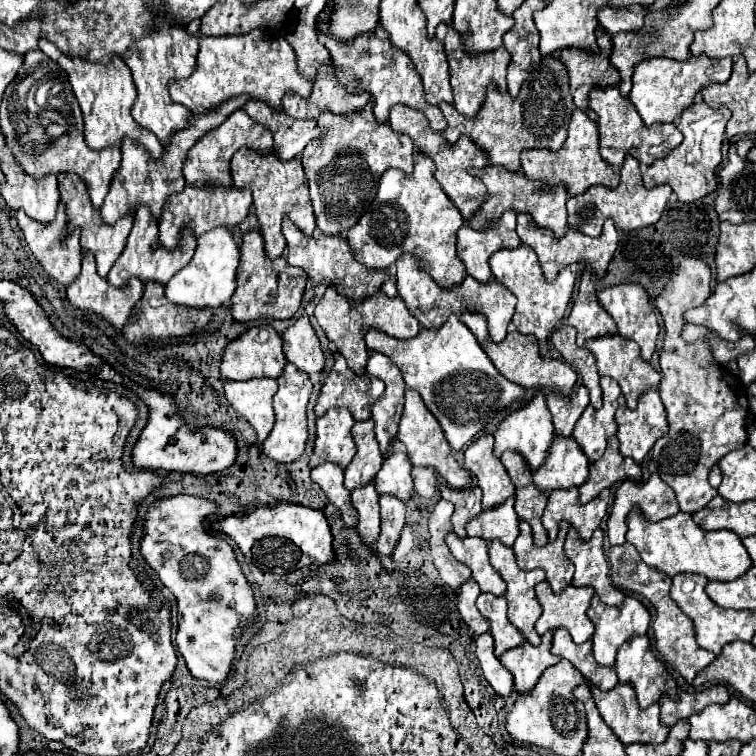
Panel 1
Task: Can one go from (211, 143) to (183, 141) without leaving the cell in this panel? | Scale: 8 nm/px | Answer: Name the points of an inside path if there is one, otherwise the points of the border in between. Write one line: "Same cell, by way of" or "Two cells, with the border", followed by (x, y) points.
Two cells, with the border (187, 185), (183, 169), (185, 169), (185, 163), (188, 161), (191, 149), (197, 145), (200, 138), (221, 126), (230, 117), (230, 114), (243, 108)

